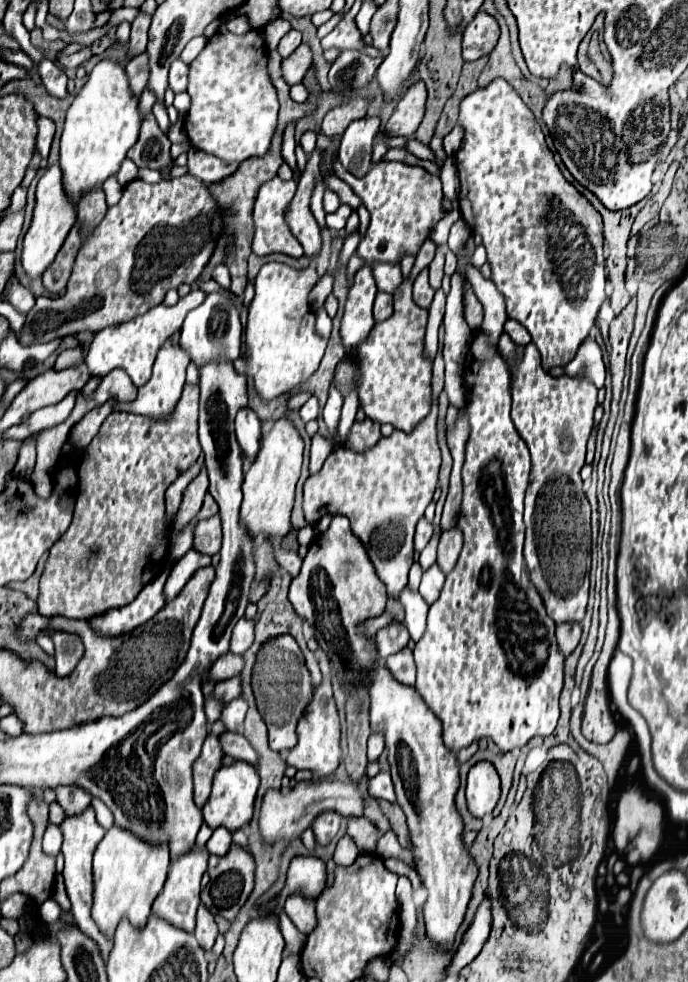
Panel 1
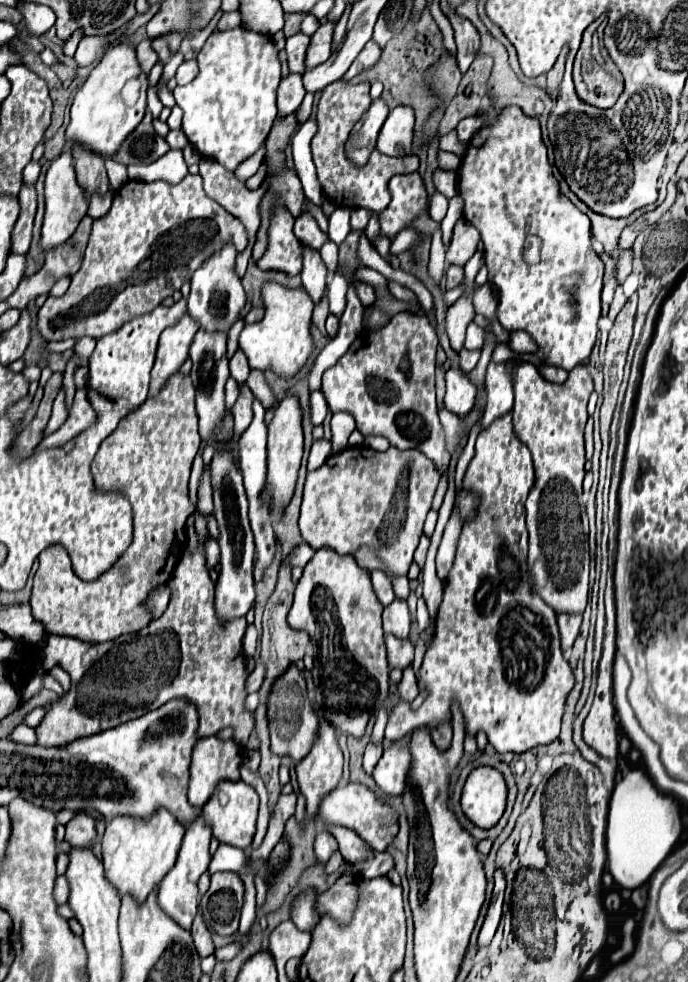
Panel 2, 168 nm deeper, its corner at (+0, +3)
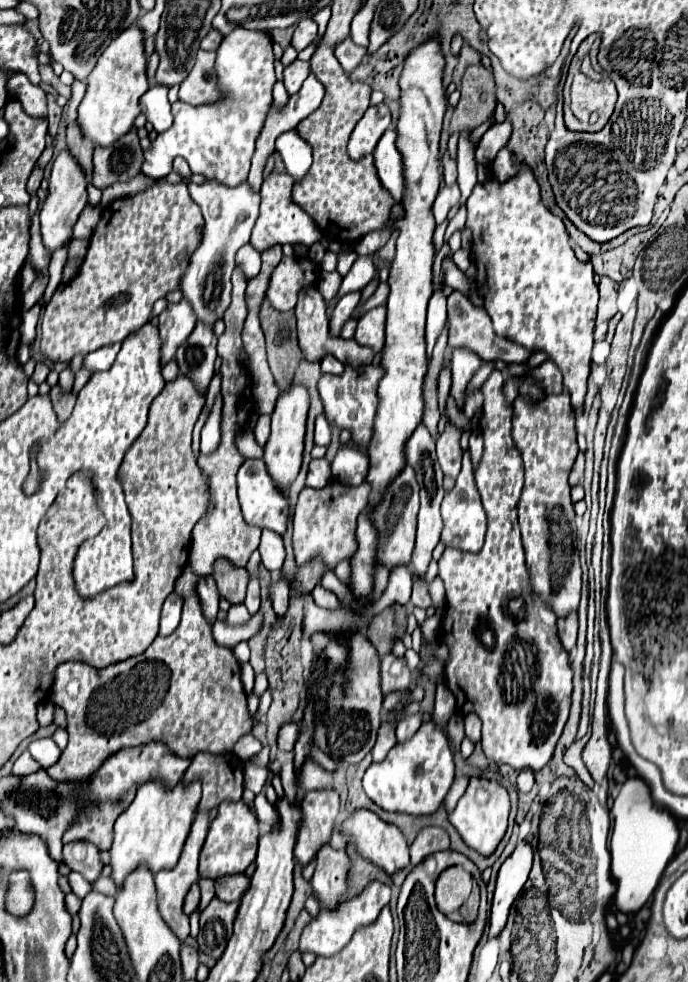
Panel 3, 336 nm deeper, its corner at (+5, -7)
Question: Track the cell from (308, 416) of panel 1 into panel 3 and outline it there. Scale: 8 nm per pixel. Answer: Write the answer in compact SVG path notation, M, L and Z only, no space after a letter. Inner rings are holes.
M319 416L315 422L315 444L317 446L329 446L331 442L331 424L325 416Z

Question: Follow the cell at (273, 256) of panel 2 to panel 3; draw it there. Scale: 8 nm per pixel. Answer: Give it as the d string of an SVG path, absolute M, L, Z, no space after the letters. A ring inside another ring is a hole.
M283 258L271 276L267 298L271 300L275 310L289 312L295 308L299 292L303 288L313 286L317 278L319 274L315 274L315 270L307 270L305 276L303 264L297 262L295 258Z

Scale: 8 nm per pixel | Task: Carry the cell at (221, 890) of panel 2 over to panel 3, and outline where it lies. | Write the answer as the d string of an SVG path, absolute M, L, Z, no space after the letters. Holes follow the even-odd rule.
M217 898L205 908L199 920L199 950L215 960L221 958L225 950L225 942L229 942L229 934L233 932L233 918L237 916L237 902L221 902Z

